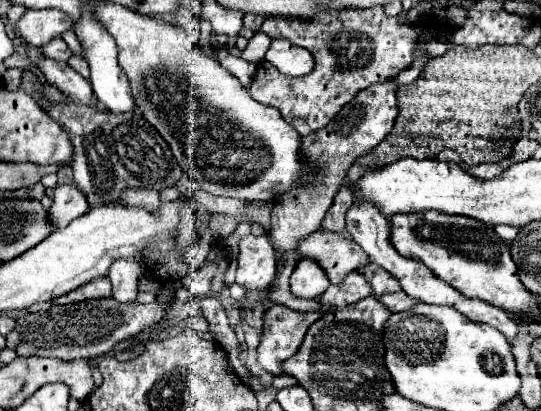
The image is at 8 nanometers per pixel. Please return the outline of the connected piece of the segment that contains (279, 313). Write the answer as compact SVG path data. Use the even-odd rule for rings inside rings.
M272 306L266 314L264 314L264 332L262 332L262 340L260 340L260 346L258 346L258 364L274 374L274 376L284 376L284 362L288 358L292 358L300 346L302 346L302 340L304 340L304 334L308 332L308 328L326 312L330 310L328 306L320 306L318 312L296 312L296 310L290 310L286 306Z

